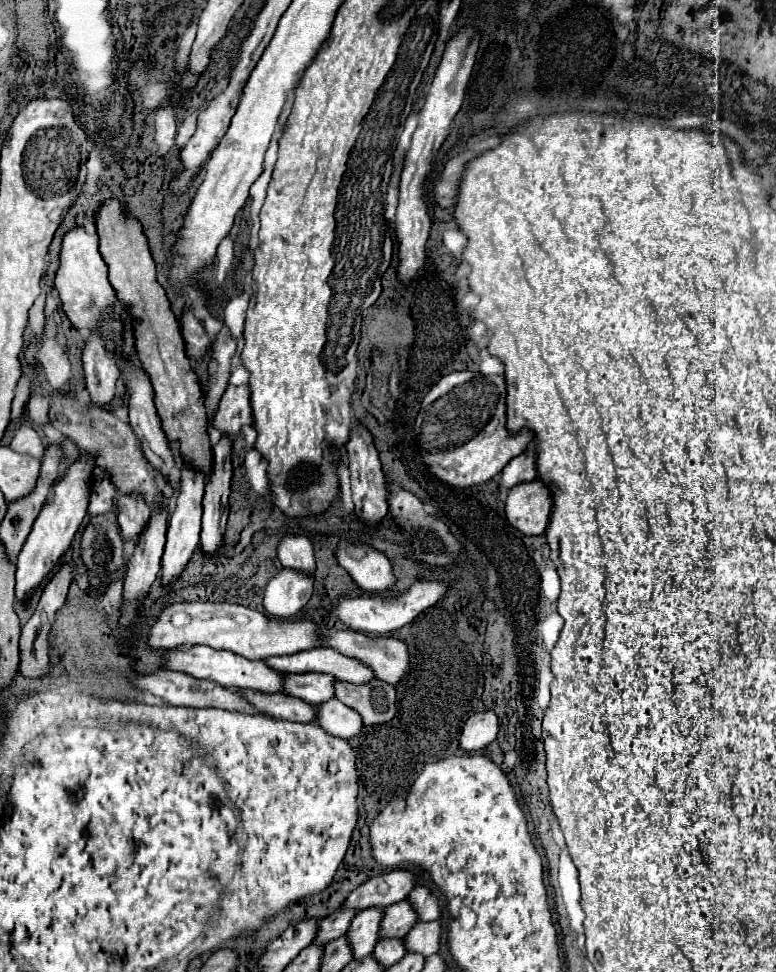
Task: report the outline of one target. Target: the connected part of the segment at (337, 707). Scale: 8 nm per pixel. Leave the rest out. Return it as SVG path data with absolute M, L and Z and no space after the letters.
M332 698L330 702L324 702L316 706L316 720L322 730L328 734L334 734L338 738L352 738L362 728L362 718L354 710L350 710L346 704Z

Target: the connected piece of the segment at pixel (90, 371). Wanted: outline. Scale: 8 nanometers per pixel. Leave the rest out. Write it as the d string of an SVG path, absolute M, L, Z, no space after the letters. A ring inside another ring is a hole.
M98 334L88 336L82 362L90 400L100 402L100 406L106 406L114 398L118 368L114 366L114 358L106 354L106 348L102 346L102 338L98 338Z

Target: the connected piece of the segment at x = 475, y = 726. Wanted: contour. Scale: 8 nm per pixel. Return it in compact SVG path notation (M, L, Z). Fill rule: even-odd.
M492 710L472 714L460 734L460 746L466 752L478 752L486 748L498 734L498 716Z

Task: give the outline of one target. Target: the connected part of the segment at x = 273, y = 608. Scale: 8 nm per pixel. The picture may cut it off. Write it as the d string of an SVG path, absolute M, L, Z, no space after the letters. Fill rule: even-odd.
M282 568L266 586L264 608L270 616L294 616L310 600L314 576L294 568Z

